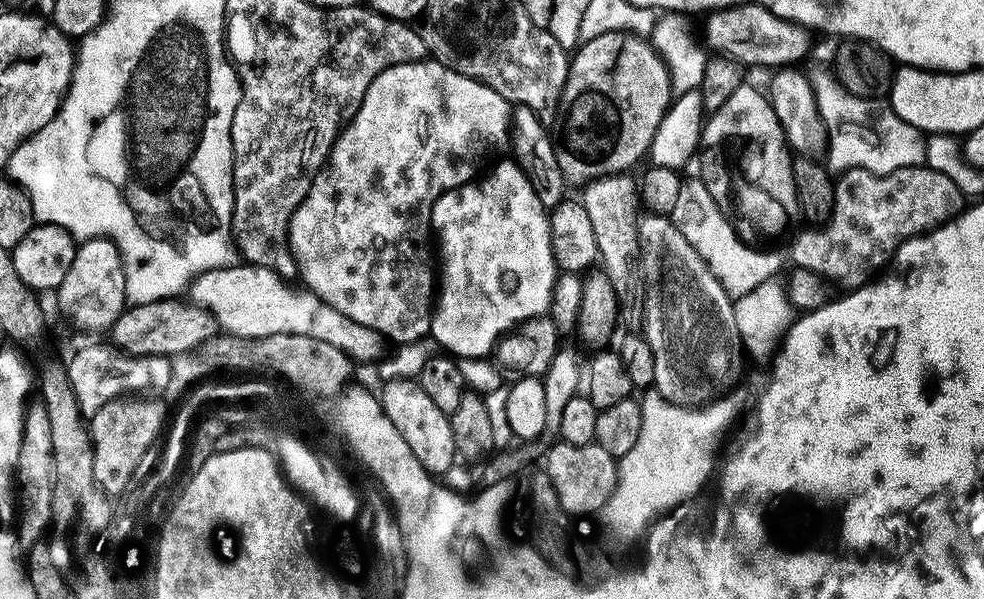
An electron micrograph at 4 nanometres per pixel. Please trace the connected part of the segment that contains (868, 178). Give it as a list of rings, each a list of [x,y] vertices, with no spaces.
[[[927,166],[899,168],[883,174],[867,172],[865,168],[852,168],[835,181],[835,190],[836,204],[833,207],[832,219],[819,230],[808,230],[810,232],[804,232],[794,242],[791,241],[791,263],[824,278],[840,278],[849,282],[848,286],[852,288],[859,287],[872,268],[882,267],[887,260],[889,263],[907,240],[931,232],[941,224],[947,224],[966,208],[966,197],[958,186],[946,174]]]

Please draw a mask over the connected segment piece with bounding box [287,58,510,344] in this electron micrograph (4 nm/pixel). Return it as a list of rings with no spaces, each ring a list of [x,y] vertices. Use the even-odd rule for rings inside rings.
[[[431,58],[414,61],[412,64],[394,65],[393,67],[396,72],[389,72],[387,69],[388,76],[384,76],[384,80],[388,80],[388,84],[384,84],[384,80],[374,78],[374,82],[366,92],[362,106],[359,107],[356,115],[348,121],[340,135],[336,137],[336,143],[333,144],[324,167],[312,179],[312,185],[306,194],[306,198],[293,210],[292,218],[288,224],[287,247],[292,248],[292,256],[296,259],[296,268],[300,271],[301,278],[305,280],[303,283],[306,285],[307,291],[313,292],[315,296],[320,297],[322,302],[326,302],[334,310],[346,314],[346,318],[374,329],[389,341],[394,340],[396,344],[403,344],[425,337],[431,329],[431,313],[434,304],[434,272],[432,276],[431,268],[424,264],[424,250],[428,244],[428,236],[431,237],[432,234],[432,212],[436,205],[436,199],[444,192],[472,183],[474,177],[481,171],[481,169],[479,170],[480,159],[491,148],[496,148],[499,144],[507,145],[509,143],[510,104],[494,90],[490,90],[490,86],[466,78],[452,68],[447,68],[446,65],[436,63]]]

